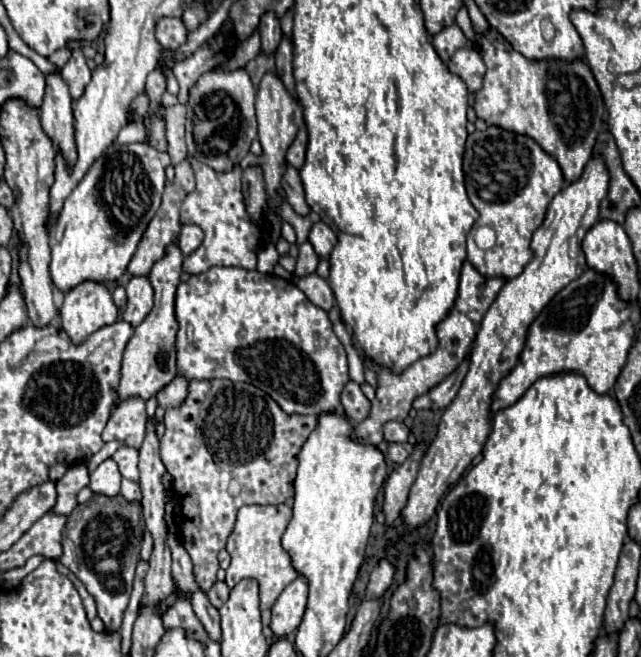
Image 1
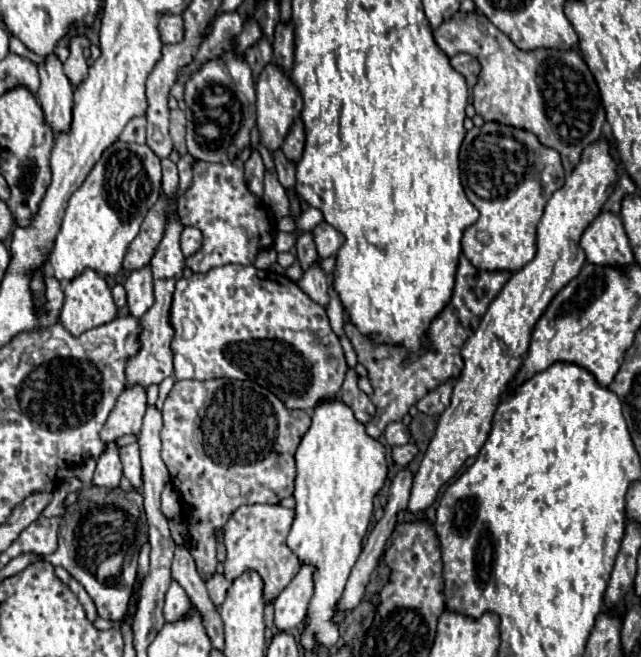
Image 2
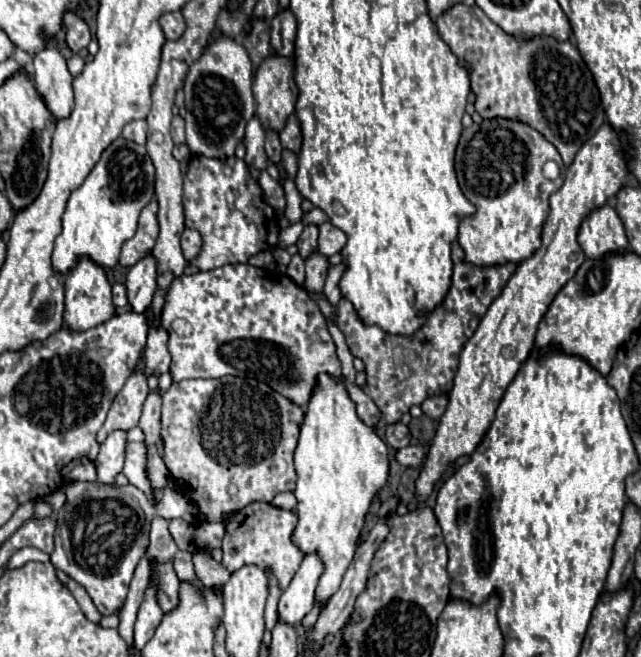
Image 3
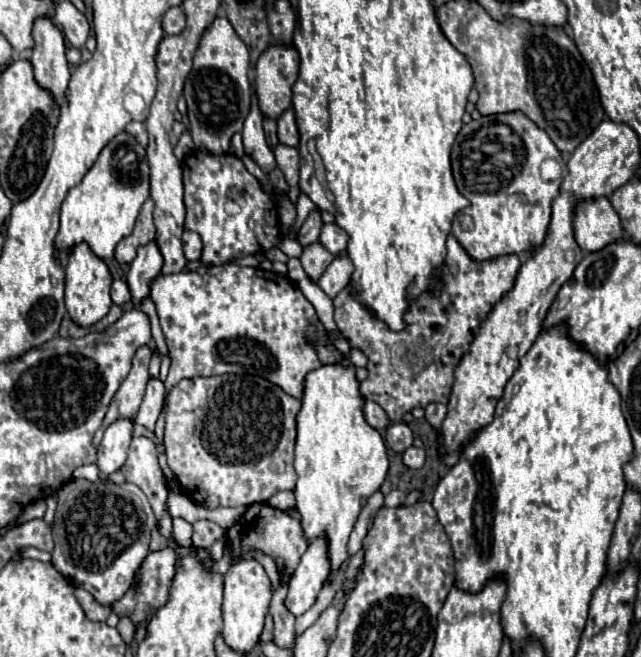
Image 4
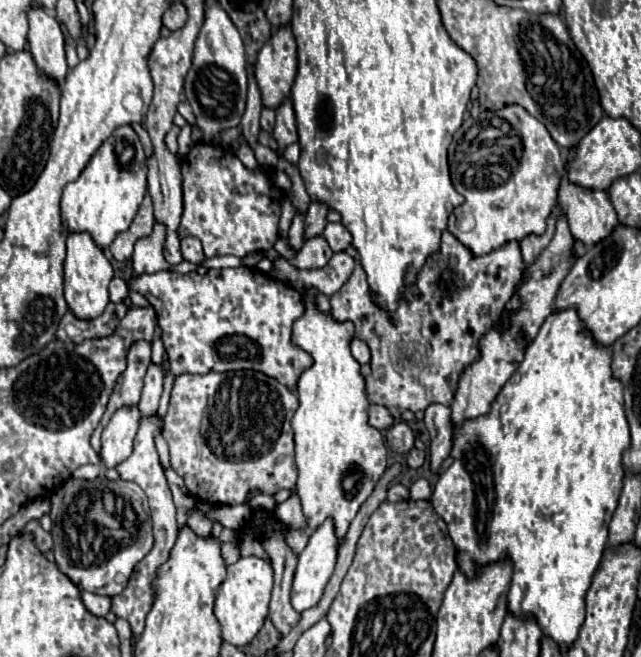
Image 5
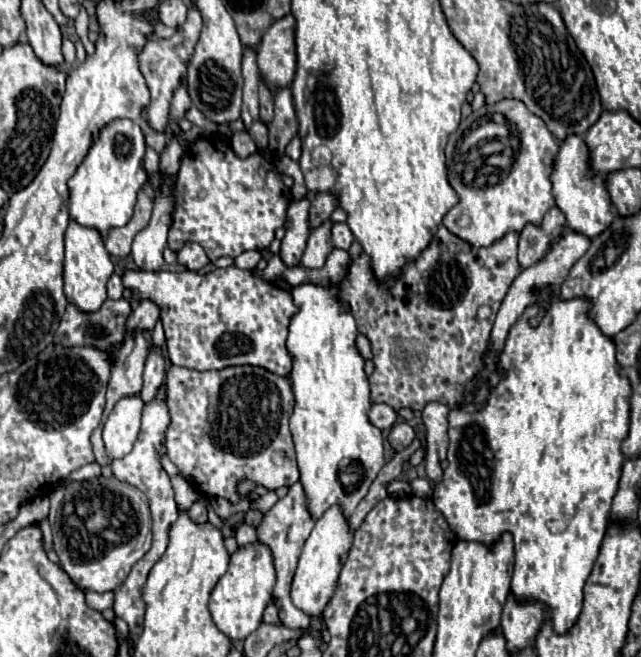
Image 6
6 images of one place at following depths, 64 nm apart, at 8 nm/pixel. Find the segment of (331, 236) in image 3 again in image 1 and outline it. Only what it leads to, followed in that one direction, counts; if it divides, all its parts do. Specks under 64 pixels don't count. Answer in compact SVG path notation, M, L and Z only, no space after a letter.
M316 222L312 226L308 240L310 240L310 244L314 246L314 250L316 250L316 254L320 258L328 258L330 252L332 252L332 248L334 248L334 244L336 244L334 232L324 222Z

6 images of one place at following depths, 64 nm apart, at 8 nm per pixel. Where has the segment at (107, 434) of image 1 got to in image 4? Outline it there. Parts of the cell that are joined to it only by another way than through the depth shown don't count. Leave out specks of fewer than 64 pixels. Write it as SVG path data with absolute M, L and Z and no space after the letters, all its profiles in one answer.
M142 346L136 350L134 360L132 360L132 370L126 376L126 380L122 382L122 386L118 388L118 392L114 394L110 408L106 412L104 424L102 428L96 432L94 436L94 444L98 446L104 436L104 428L108 428L108 424L124 418L124 420L134 420L136 412L140 408L140 400L144 398L144 388L148 384L148 364L150 364L150 356L152 356L152 348L150 346Z

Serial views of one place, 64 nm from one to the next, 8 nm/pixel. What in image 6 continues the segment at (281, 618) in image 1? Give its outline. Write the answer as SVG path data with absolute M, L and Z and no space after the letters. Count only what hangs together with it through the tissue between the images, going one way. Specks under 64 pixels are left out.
M332 506L316 522L312 534L308 536L308 540L304 542L304 548L300 552L300 562L298 562L294 582L292 582L292 592L290 592L296 608L300 608L302 612L312 614L312 616L322 614L324 606L328 604L328 600L332 598L332 594L336 590L336 582L338 582L338 574L340 574L340 556L346 554L350 550L350 546L352 546L352 534L348 530L348 522L342 516L340 506Z

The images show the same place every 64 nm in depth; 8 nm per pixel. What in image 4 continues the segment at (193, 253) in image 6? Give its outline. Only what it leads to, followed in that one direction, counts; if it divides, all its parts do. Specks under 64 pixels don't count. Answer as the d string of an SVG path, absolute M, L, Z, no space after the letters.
M184 230L182 234L182 244L184 244L184 256L188 262L192 260L200 260L200 254L202 254L202 240L196 232L188 232Z

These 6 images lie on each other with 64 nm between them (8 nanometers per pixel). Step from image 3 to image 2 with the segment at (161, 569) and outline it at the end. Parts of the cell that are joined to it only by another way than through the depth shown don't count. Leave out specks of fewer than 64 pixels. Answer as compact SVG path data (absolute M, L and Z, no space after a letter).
M172 580L168 592L166 592L166 604L164 604L164 620L166 622L176 622L176 620L184 620L188 618L192 610L192 604L184 592L184 588L180 588L178 582Z

